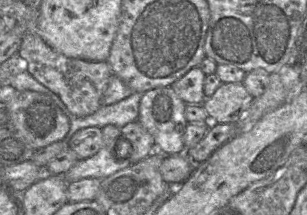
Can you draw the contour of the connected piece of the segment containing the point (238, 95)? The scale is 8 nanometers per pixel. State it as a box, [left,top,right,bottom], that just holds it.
[202,83,253,123]

